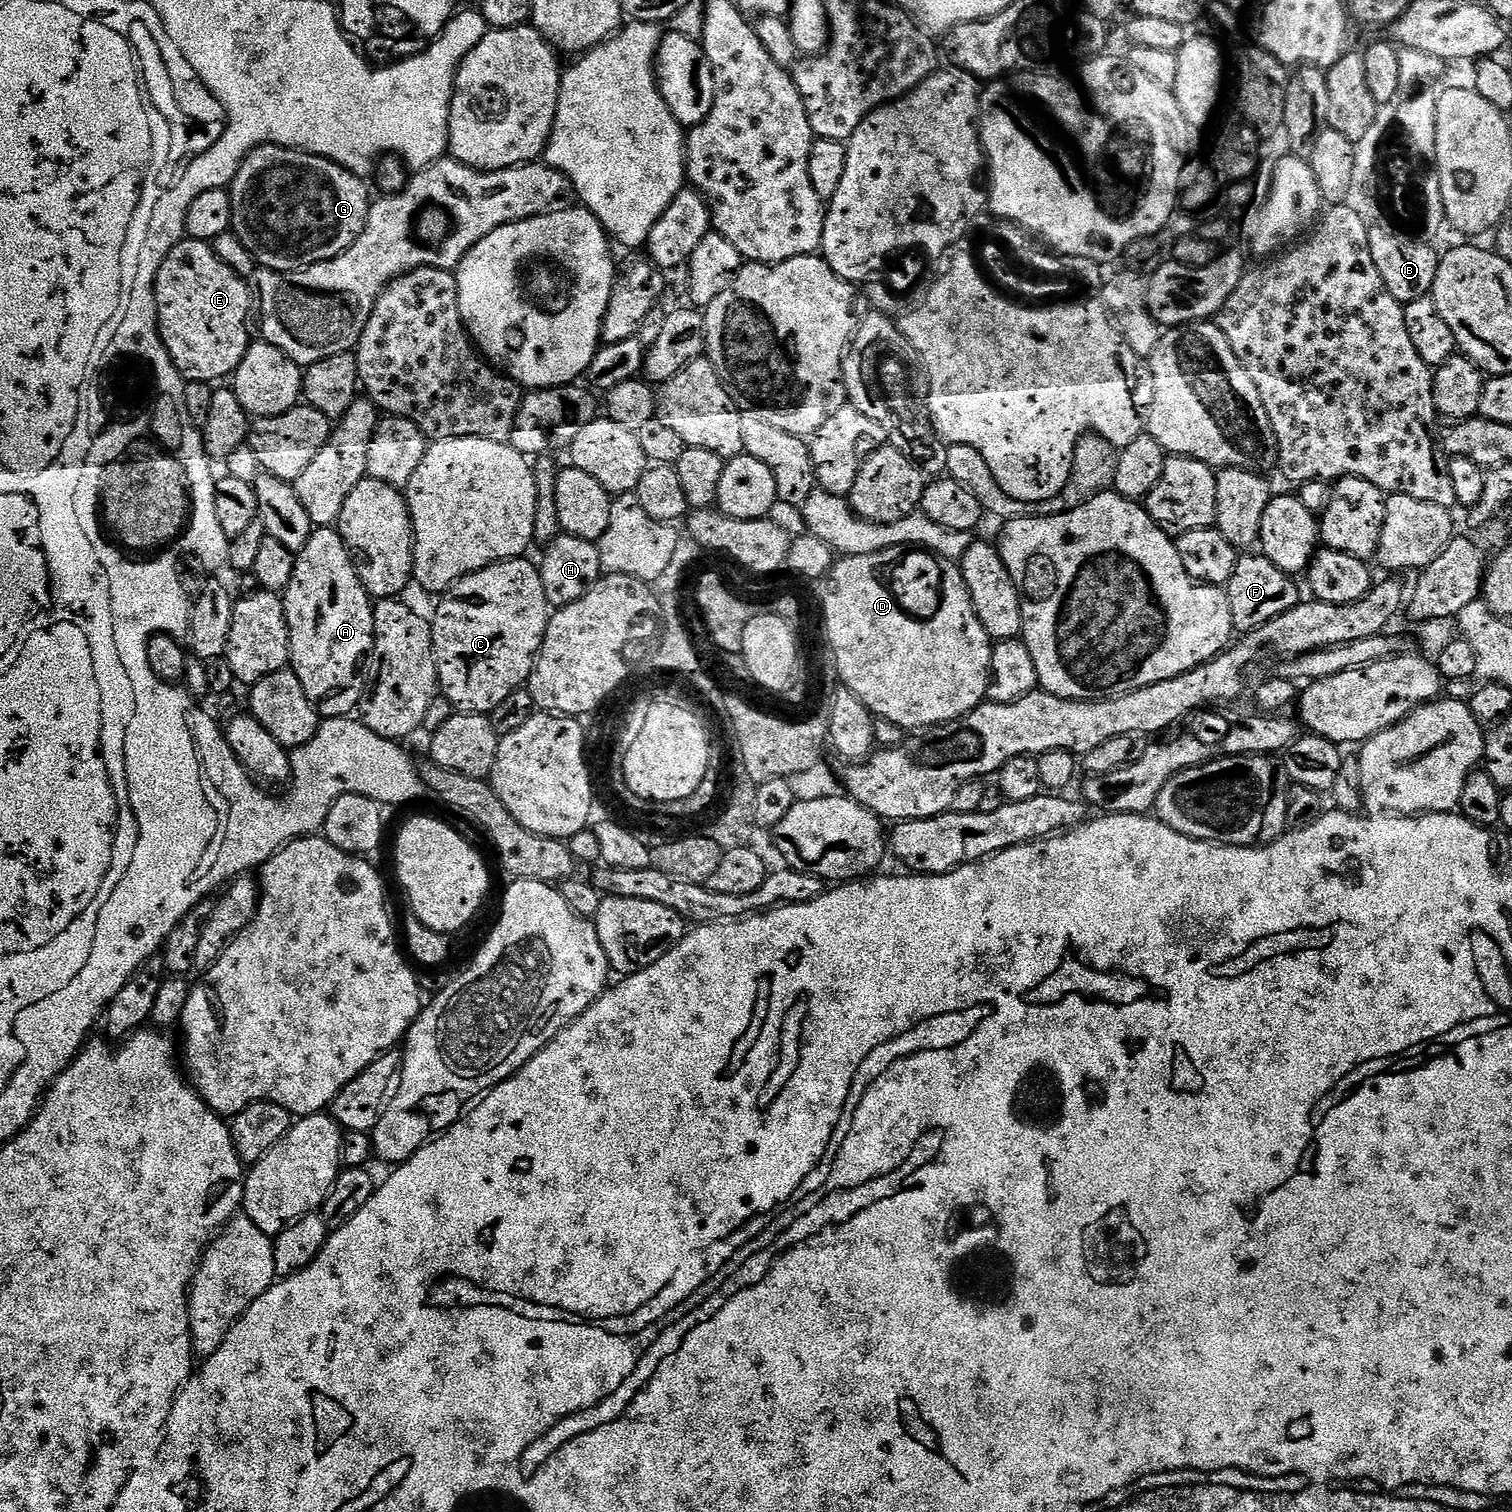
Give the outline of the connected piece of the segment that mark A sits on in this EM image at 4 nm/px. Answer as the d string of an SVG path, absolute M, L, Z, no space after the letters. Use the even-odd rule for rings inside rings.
M317 527L313 531L310 542L296 556L296 565L294 566L294 578L290 578L290 586L282 593L284 601L284 613L288 623L288 633L290 634L290 671L298 674L298 682L302 682L302 690L306 690L306 698L320 711L321 717L324 718L348 718L353 715L352 712L361 707L362 701L366 695L366 684L364 688L364 659L373 655L376 647L376 635L374 634L374 607L373 597L368 595L368 591L362 586L360 573L358 571L357 561L353 553L349 552L346 542L340 537L339 531L335 527Z

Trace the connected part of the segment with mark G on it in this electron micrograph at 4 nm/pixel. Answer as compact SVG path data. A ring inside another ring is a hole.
M263 144L244 159L230 185L232 198L231 231L250 250L261 269L270 272L296 272L318 262L340 256L360 237L366 226L370 199L361 177L338 166L333 160L300 152L297 148L283 148L277 144Z

